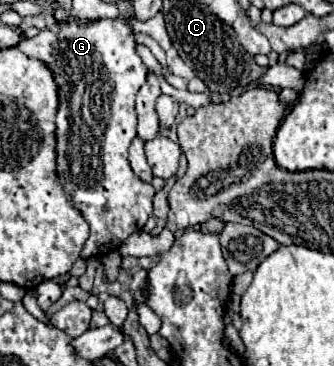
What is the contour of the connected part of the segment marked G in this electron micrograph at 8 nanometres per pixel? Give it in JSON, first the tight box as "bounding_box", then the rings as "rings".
{"bounding_box":[17,20,155,260],"rings":[[[97,20],[91,26],[59,22],[17,46],[27,56],[49,64],[55,74],[59,88],[57,176],[91,230],[81,250],[83,260],[117,250],[151,216],[155,188],[137,178],[127,160],[127,148],[137,136],[135,94],[147,78],[131,32],[123,20]]]}

